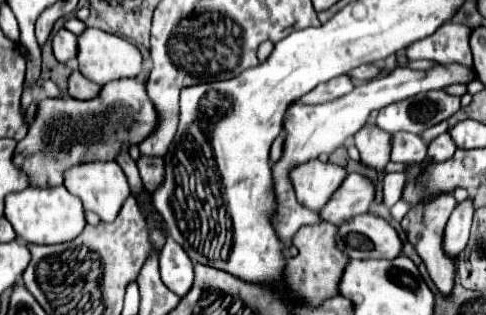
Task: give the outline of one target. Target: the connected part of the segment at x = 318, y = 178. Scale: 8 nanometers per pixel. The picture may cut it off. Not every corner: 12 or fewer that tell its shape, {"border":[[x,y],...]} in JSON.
{"border":[[310,159],[288,175],[298,203],[318,211],[346,171]]}

